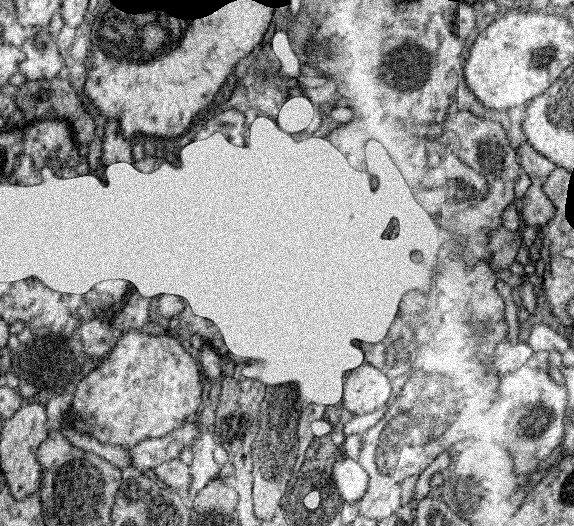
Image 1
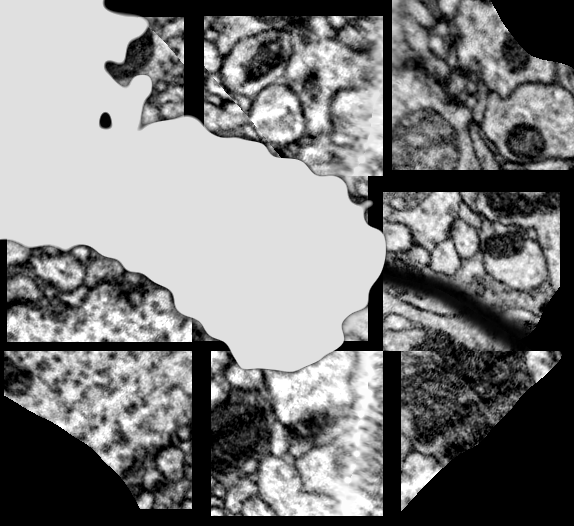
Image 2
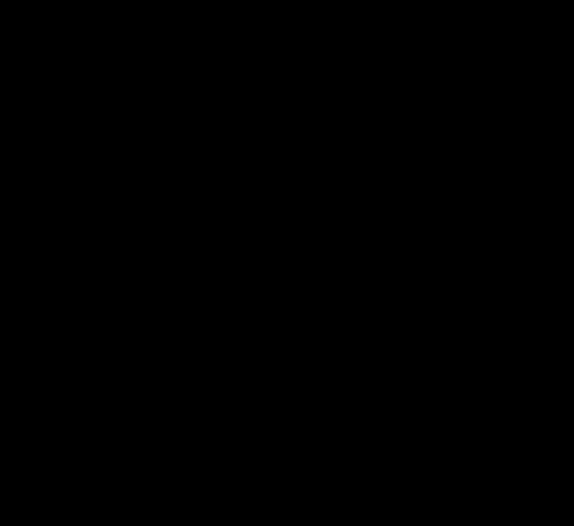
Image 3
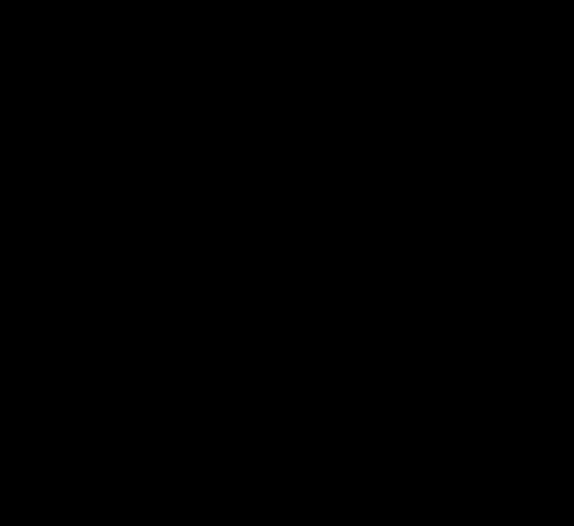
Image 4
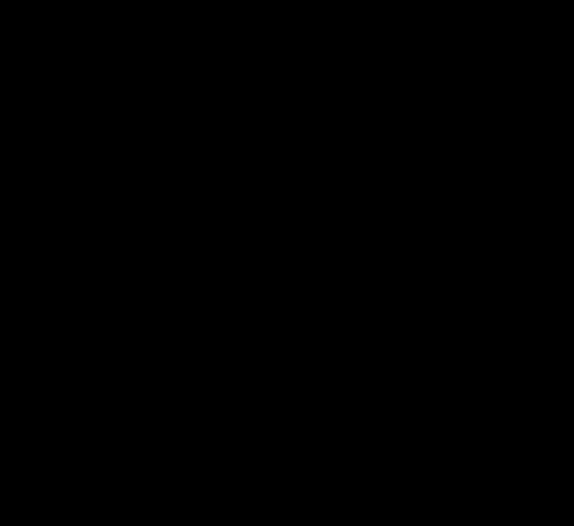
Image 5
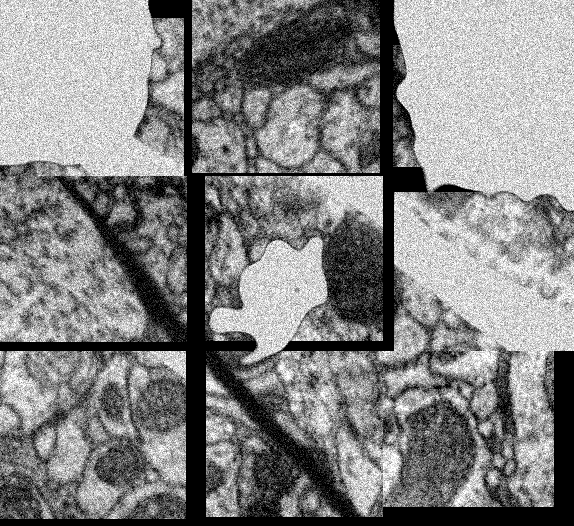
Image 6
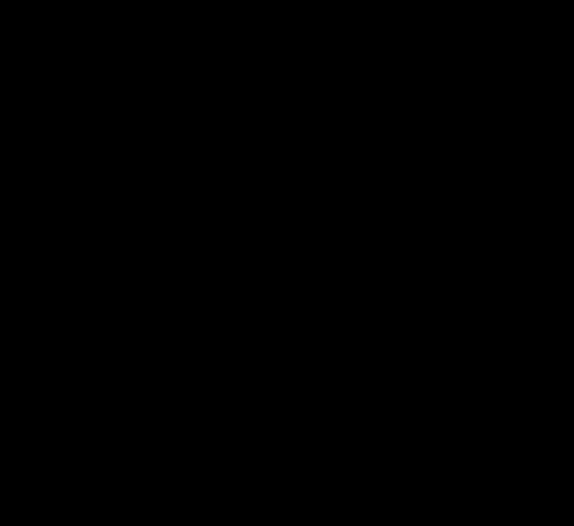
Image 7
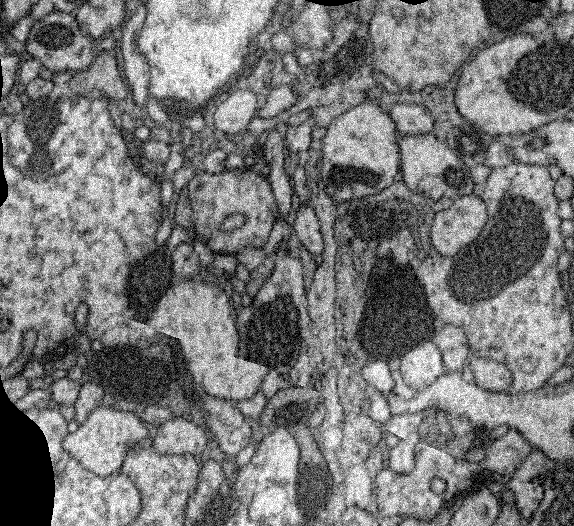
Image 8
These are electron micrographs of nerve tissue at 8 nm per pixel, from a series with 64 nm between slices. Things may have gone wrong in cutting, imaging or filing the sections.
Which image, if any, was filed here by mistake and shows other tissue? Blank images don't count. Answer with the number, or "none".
none

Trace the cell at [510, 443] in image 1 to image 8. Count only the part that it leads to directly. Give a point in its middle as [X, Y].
[550, 418]

